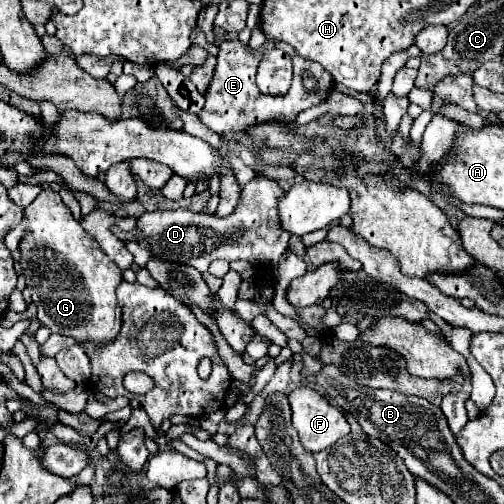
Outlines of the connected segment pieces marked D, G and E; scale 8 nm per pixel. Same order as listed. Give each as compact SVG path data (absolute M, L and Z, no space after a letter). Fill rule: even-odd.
M265 176L255 178L253 182L249 182L247 186L243 186L243 196L241 202L237 206L237 210L229 216L229 218L217 218L217 216L205 216L205 214L195 214L189 210L165 210L165 212L145 212L139 218L139 228L143 230L141 238L151 238L151 254L163 260L171 260L171 262L183 262L189 264L193 268L197 268L199 272L207 272L209 262L223 258L227 262L233 260L247 260L251 264L271 264L275 266L279 262L279 258L283 256L283 252L287 250L287 242L289 236L287 230L283 230L279 226L279 212L277 212L277 204L279 198L283 198L285 190L275 182L269 180Z
M43 190L25 208L25 216L31 226L19 244L21 266L31 298L37 304L39 322L55 334L75 338L77 344L93 342L95 346L105 346L113 342L123 324L121 306L115 298L123 272L107 258L97 240L83 230L79 220L73 218L57 192Z
M225 40L221 44L219 54L217 54L217 66L213 72L213 80L205 92L205 106L199 112L199 120L207 128L211 128L213 132L217 132L221 136L233 136L239 132L247 132L251 126L259 126L259 124L267 124L267 122L279 122L279 124L293 122L299 112L323 102L327 98L327 92L331 90L331 86L333 86L331 74L327 74L321 64L315 64L311 60L301 58L289 44L277 46L277 42L269 40L259 50L249 52L249 48L245 44L241 44L239 40ZM273 48L287 52L293 60L293 84L291 84L289 92L281 94L281 96L267 96L267 94L259 92L259 88L255 84L257 66L263 60L263 52L273 50ZM305 72L309 72L317 80L317 90L305 88L305 84L303 84Z

